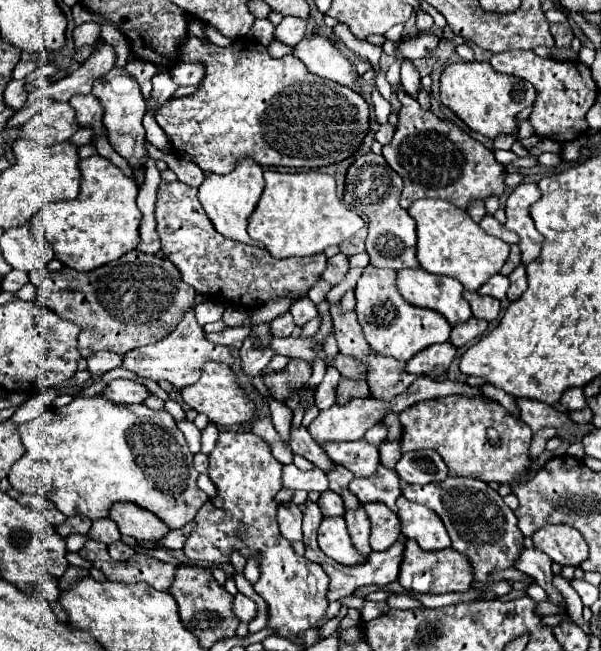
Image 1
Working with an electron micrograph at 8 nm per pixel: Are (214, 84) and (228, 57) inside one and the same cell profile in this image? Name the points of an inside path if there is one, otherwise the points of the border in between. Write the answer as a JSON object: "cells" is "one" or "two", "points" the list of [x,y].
{"cells":"one","points":[[224,87]]}

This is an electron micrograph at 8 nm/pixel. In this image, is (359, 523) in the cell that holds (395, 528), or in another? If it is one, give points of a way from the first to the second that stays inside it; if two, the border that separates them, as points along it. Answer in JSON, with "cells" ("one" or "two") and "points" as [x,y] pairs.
{"cells":"two","points":[[363,504],[363,507],[366,509],[367,515],[369,516],[371,522],[370,546],[372,550]]}

